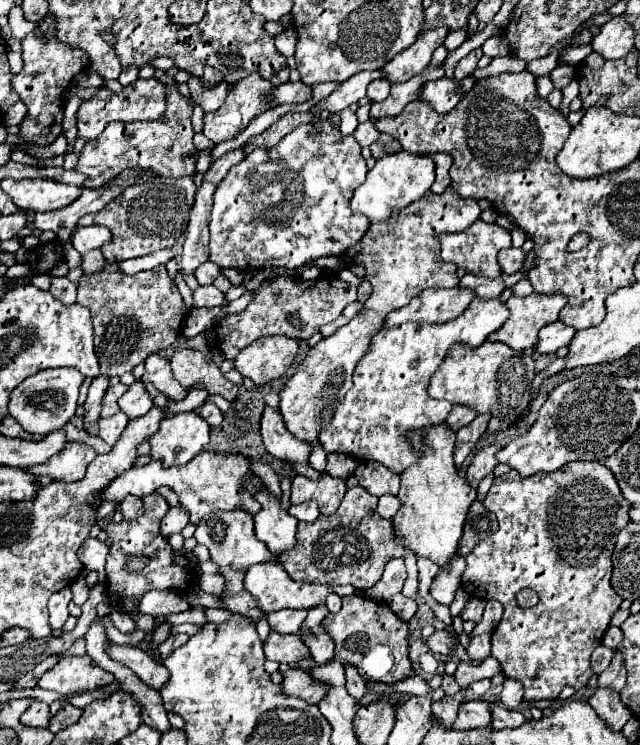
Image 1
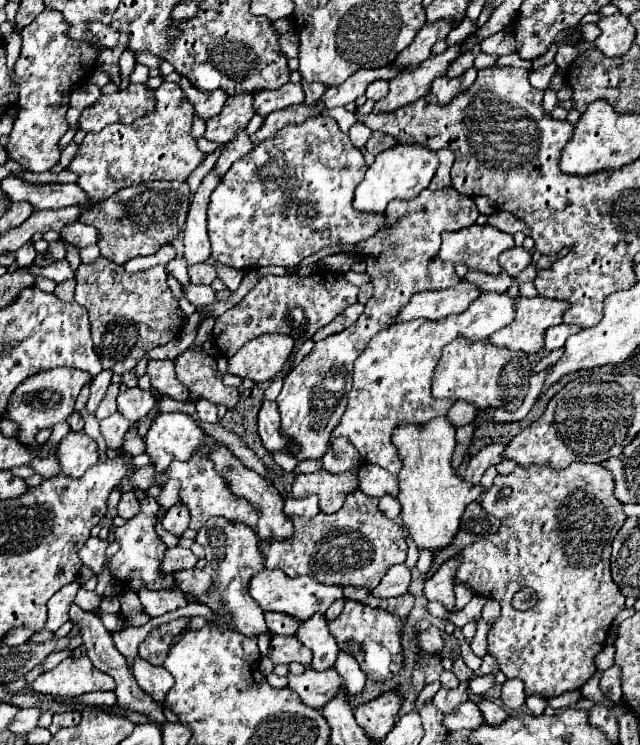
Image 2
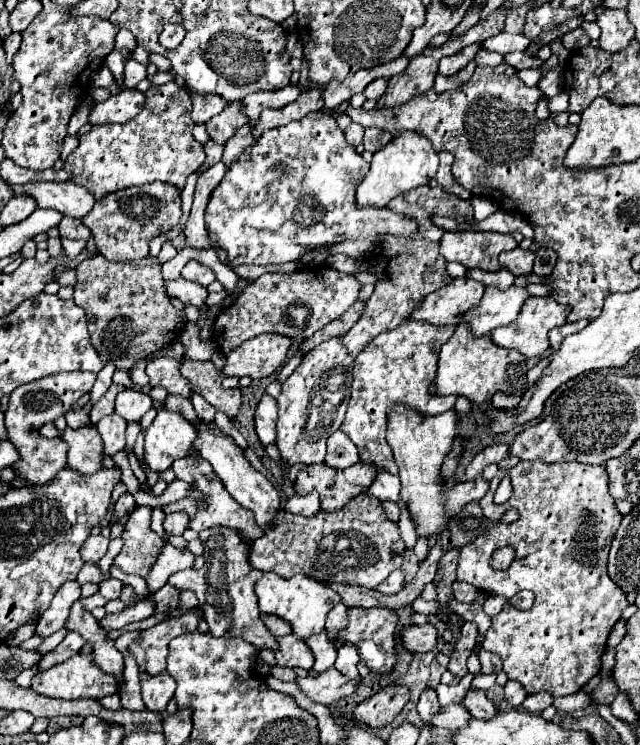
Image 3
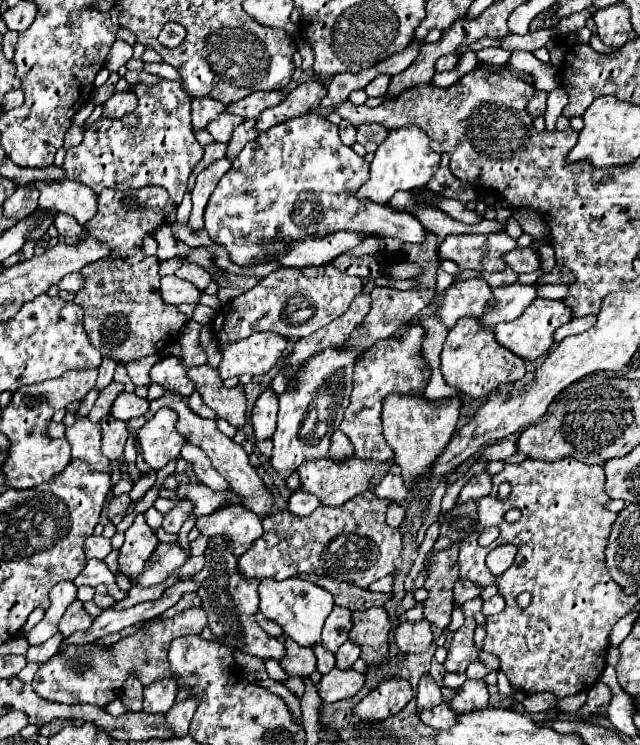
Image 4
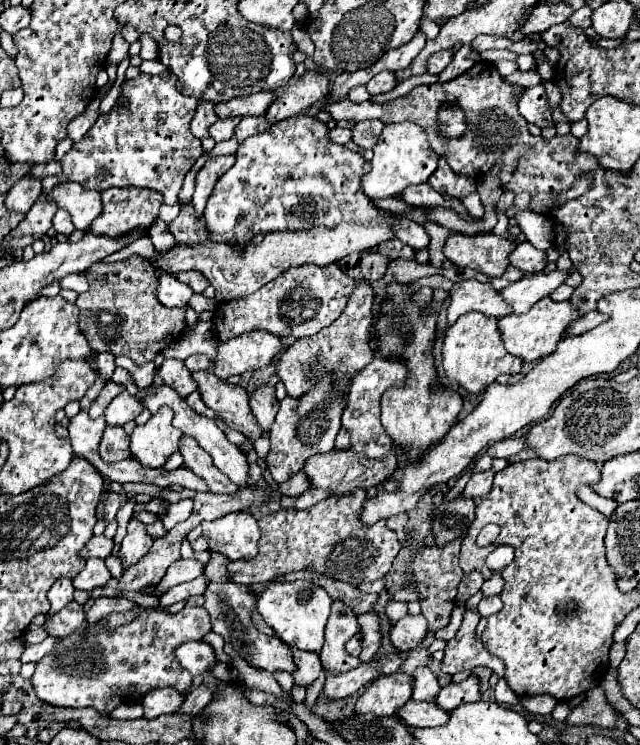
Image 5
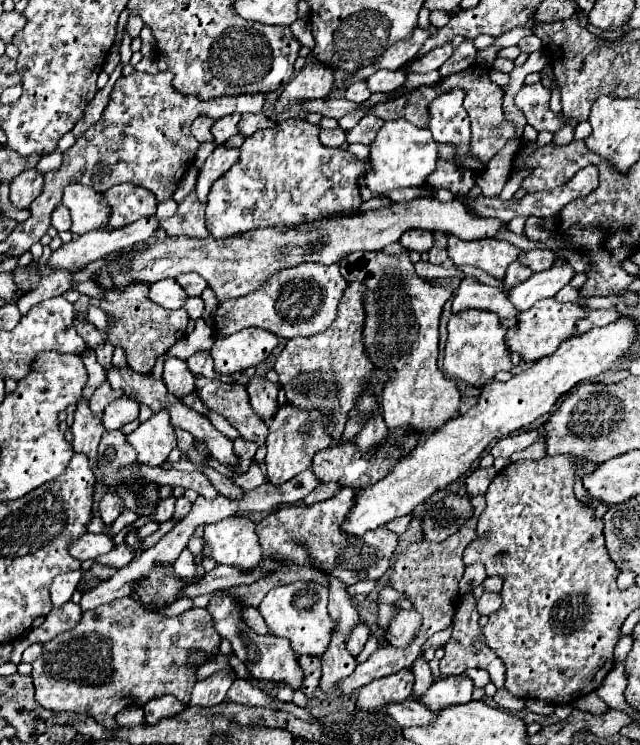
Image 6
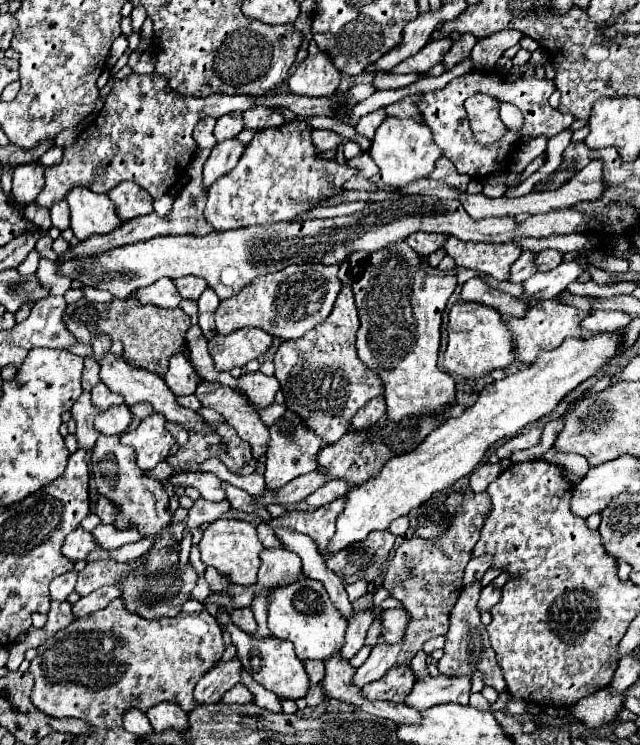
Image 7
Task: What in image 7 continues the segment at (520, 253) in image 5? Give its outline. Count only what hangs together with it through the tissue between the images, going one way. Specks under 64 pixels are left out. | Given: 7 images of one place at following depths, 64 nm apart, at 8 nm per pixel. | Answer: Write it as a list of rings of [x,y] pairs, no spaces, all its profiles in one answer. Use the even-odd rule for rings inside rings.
[[[544,250],[534,260],[534,264],[540,272],[548,272],[548,270],[556,268],[560,262],[562,262],[562,254],[558,250]]]

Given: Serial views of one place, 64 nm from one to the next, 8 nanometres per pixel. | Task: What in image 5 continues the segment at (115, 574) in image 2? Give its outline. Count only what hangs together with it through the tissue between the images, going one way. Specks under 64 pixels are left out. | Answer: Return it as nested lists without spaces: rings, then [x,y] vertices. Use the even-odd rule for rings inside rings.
[[[130,520],[128,534],[118,552],[122,568],[126,570],[128,566],[138,564],[140,558],[152,548],[152,544],[154,544],[154,538],[146,532],[146,524],[142,524],[140,520]]]

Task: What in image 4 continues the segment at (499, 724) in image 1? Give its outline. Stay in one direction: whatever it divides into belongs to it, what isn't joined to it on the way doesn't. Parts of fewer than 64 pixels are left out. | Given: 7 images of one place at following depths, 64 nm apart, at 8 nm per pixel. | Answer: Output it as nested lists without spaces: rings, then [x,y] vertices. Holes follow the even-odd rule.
[[[466,680],[460,686],[458,696],[450,702],[450,706],[460,714],[488,708],[488,694],[480,692],[480,688],[486,688],[486,684],[482,680]]]

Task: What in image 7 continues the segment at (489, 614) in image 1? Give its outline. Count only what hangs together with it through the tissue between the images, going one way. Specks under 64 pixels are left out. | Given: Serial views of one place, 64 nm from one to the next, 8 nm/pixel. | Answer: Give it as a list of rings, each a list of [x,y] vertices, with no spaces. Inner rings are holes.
[[[488,584],[486,588],[482,588],[482,592],[480,592],[480,600],[478,600],[478,610],[480,610],[480,612],[492,610],[492,608],[498,604],[500,594],[502,594],[500,588],[494,588],[492,584]]]

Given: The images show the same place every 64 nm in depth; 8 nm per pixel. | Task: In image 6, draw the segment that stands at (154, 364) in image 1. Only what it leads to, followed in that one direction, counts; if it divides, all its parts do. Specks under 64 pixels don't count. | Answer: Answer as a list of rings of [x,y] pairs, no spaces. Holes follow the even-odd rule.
[[[168,358],[164,362],[164,384],[178,398],[184,398],[196,390],[196,378],[180,358]]]

